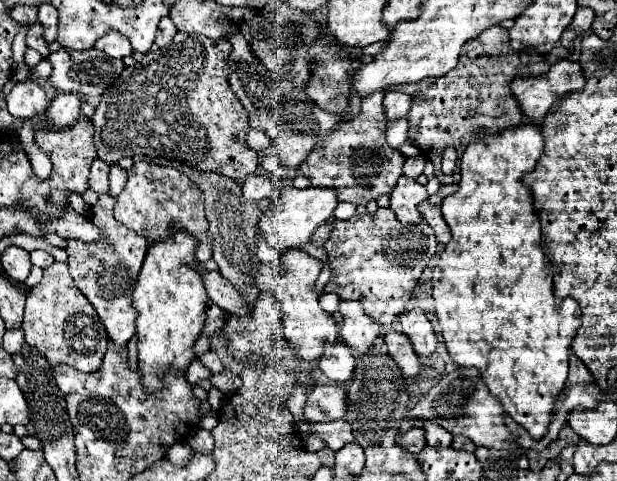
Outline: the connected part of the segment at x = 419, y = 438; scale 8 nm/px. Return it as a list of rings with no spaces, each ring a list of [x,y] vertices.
[[[412,427],[412,429],[408,429],[408,433],[404,433],[404,437],[406,437],[406,447],[404,447],[404,449],[406,449],[408,453],[412,453],[412,455],[420,453],[422,447],[426,445],[424,429],[420,429],[420,427]]]

